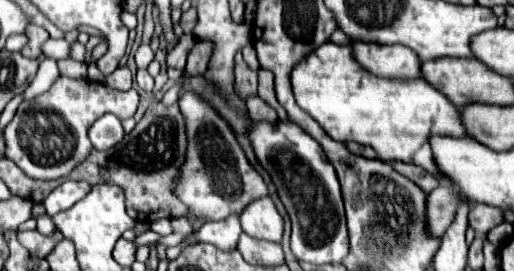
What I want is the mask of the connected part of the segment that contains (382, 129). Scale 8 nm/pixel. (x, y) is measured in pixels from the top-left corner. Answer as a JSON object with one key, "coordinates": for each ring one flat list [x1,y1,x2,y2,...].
{"coordinates":[[327,42,315,50,307,62,295,66,291,84,297,104,311,114,331,138,369,144,385,162,413,162,431,172,439,182,445,180,453,184,437,168,429,140,431,136,469,136,463,124,463,108,455,106,427,80,387,80,373,76,355,60,351,44]]}

